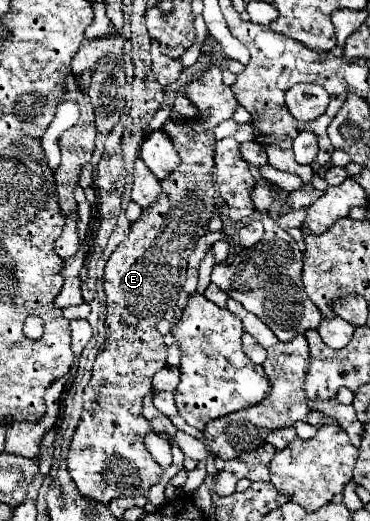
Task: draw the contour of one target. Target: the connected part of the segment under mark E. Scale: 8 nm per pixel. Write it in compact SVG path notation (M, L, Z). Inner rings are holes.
M210 66L198 80L186 84L184 90L186 90L188 100L194 100L194 104L198 106L200 116L190 118L190 120L182 120L180 124L170 122L170 120L168 120L166 124L162 124L162 130L164 130L164 132L168 134L168 138L174 142L174 148L176 148L176 152L178 152L178 156L180 156L182 162L180 162L180 166L178 166L170 176L166 176L166 178L160 182L160 186L162 186L162 194L158 196L158 200L156 200L150 208L142 210L142 216L140 216L136 222L130 224L130 234L126 236L126 240L122 240L122 242L118 244L118 248L110 254L110 258L108 258L108 262L106 262L106 268L104 268L104 294L106 294L106 320L104 320L104 322L106 322L106 340L104 340L104 344L102 344L102 348L100 348L100 352L98 352L98 356L96 356L96 360L94 360L92 378L90 378L90 382L88 382L86 388L84 388L84 408L82 408L82 416L80 416L80 422L78 422L76 432L74 432L74 436L72 436L70 450L68 450L68 458L66 458L68 472L70 472L72 480L76 482L78 490L80 490L84 496L88 496L88 498L90 498L90 494L92 494L92 498L98 500L98 502L102 502L102 504L106 504L106 502L110 502L110 498L118 498L118 496L130 496L130 498L146 496L148 490L160 480L160 476L162 476L162 472L164 472L164 470L152 460L152 456L148 454L148 450L144 448L144 442L142 442L144 436L146 436L148 432L152 432L150 422L142 416L142 398L144 398L148 392L152 392L152 376L154 376L158 370L162 370L162 368L166 366L166 346L164 346L164 342L162 342L162 336L156 332L156 324L164 318L166 310L172 310L172 308L176 306L178 292L182 290L182 286L184 286L184 282L186 282L186 264L188 264L188 258L190 258L190 254L194 252L194 244L196 244L196 240L208 232L208 220L212 218L212 212L214 212L214 208L216 208L216 188L214 188L214 178L212 178L212 168L214 168L214 142L216 142L216 140L214 140L212 128L218 126L222 120L232 118L232 114L234 114L234 110L236 110L236 106L238 106L238 100L234 100L232 90L230 90L228 86L222 84L222 76L220 76L220 68L218 68L218 66ZM204 112L210 112L210 116L204 118L204 116L202 116Z

